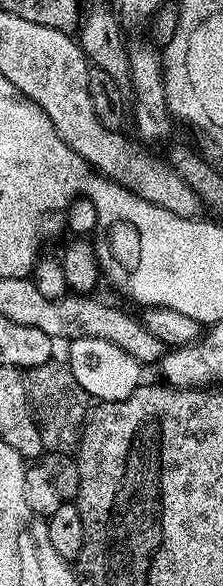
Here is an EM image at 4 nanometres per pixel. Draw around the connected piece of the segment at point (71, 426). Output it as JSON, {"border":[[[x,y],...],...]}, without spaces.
{"border":[[[53,363],[42,365],[39,371],[32,374],[37,389],[30,391],[28,400],[31,402],[41,436],[45,439],[46,450],[50,453],[73,455],[80,446],[81,434],[85,432],[85,422],[89,420],[91,398],[79,385],[68,364],[56,365]]]}

